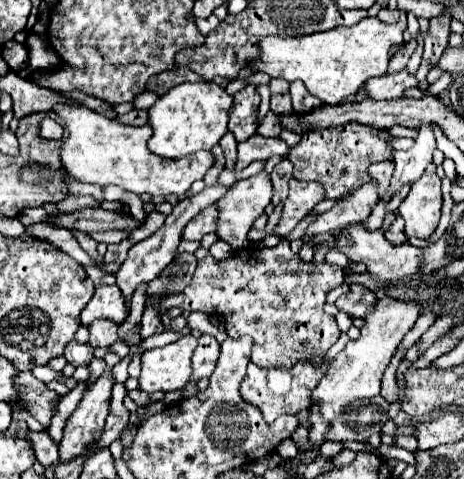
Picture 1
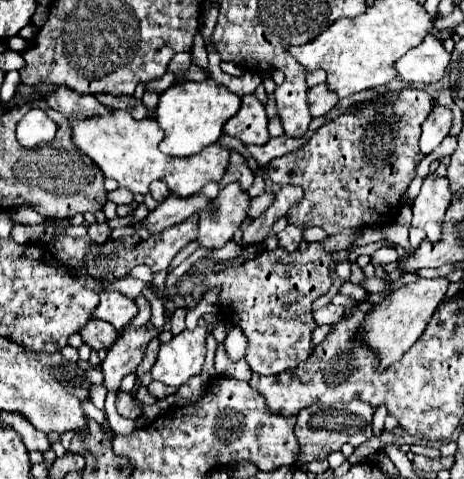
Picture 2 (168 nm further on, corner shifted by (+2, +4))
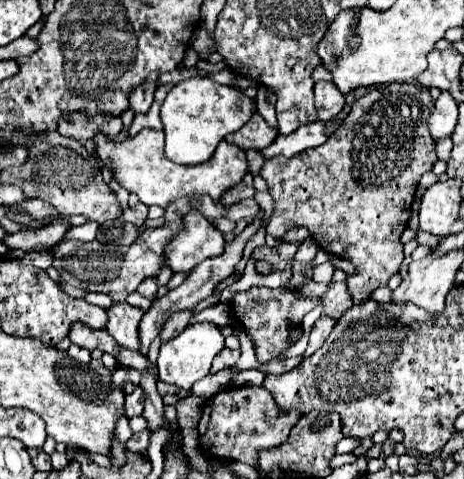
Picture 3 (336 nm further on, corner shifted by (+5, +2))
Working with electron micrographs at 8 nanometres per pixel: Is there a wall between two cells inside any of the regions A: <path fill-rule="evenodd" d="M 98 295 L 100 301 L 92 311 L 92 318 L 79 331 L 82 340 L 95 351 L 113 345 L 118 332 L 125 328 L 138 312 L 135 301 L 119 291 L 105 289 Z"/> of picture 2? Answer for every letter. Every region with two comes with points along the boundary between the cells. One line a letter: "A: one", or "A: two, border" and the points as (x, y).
A: two, border (92, 318), (106, 320), (118, 331)

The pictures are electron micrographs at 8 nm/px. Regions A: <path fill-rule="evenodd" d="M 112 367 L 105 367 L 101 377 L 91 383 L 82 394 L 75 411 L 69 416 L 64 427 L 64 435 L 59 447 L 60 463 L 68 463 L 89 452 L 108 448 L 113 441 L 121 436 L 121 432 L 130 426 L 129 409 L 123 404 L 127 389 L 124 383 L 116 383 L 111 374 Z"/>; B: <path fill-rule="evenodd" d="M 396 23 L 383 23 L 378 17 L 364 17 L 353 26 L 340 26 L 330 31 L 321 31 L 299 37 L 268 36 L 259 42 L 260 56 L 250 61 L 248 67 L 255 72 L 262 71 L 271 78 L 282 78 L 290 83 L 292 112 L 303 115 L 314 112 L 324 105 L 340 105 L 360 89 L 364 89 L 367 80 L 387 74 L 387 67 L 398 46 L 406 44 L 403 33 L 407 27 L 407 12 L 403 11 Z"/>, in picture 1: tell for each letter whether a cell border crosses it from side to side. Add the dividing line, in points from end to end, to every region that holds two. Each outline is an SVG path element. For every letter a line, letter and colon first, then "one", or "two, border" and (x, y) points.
A: two, border (115, 382), (111, 388), (109, 412), (105, 419), (104, 427), (98, 442), (91, 451)
B: two, border (290, 83), (299, 79), (323, 103)

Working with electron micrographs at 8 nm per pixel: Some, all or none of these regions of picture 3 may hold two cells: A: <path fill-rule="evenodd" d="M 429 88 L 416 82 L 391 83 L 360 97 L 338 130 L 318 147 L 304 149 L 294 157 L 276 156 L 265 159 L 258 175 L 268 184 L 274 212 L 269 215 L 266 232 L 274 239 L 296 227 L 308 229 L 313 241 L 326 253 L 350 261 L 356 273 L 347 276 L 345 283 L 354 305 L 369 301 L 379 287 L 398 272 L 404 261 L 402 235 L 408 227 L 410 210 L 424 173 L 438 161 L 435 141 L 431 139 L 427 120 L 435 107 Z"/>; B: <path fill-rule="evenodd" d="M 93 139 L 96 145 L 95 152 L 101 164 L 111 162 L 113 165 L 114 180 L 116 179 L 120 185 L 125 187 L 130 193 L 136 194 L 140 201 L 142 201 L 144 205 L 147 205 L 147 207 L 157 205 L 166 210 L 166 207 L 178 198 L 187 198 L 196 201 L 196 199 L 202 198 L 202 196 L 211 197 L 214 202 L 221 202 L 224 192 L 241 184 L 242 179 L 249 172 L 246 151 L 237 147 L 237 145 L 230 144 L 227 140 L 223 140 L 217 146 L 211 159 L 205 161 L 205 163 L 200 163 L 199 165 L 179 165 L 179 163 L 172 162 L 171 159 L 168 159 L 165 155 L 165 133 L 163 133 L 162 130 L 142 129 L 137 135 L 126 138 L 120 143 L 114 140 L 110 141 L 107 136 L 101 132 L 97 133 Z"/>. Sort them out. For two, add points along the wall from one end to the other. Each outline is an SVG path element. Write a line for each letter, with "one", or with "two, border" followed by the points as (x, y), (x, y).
A: one
B: one

